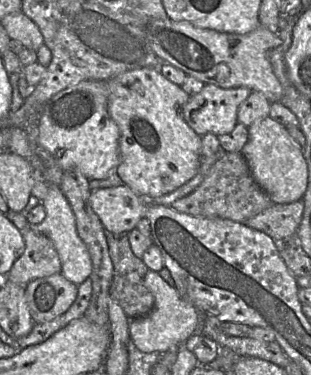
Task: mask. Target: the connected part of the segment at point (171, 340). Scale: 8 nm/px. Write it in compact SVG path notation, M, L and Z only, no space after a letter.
M148 270L143 284L154 296L154 307L143 317L129 321L129 336L134 345L142 352L161 354L175 351L179 345L200 330L200 317L197 309L179 291L170 286L158 272Z

